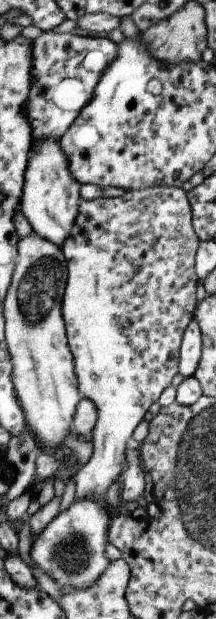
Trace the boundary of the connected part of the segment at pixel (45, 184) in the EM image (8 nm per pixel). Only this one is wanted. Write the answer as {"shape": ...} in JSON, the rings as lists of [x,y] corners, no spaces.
{"shape":[[[44,138],[42,142],[34,142],[32,147],[31,162],[28,164],[23,187],[22,211],[28,216],[34,230],[63,248],[63,243],[70,238],[74,229],[83,201],[81,183],[72,173],[69,157],[59,138]]]}

